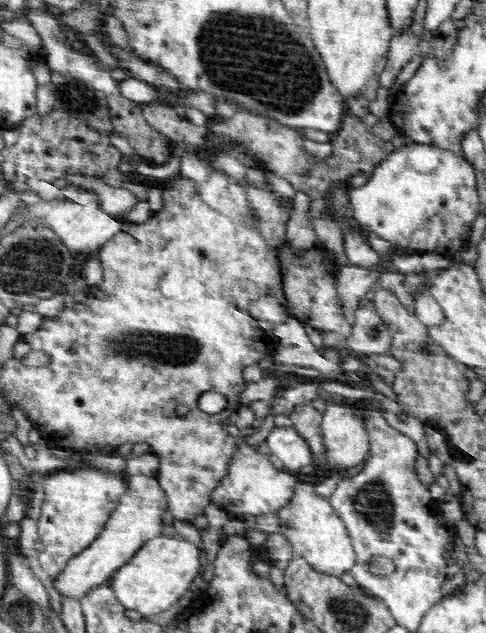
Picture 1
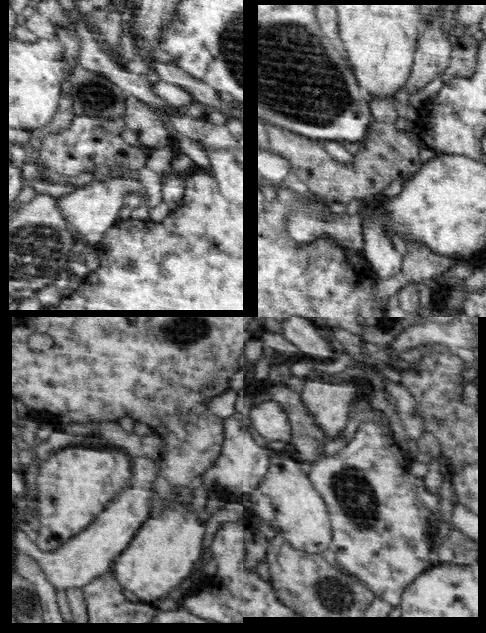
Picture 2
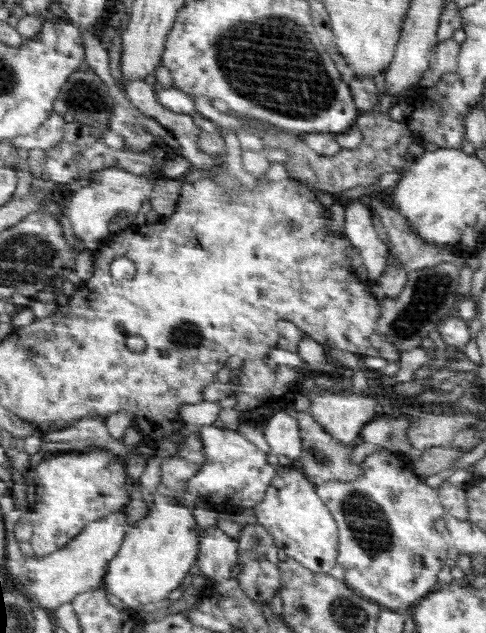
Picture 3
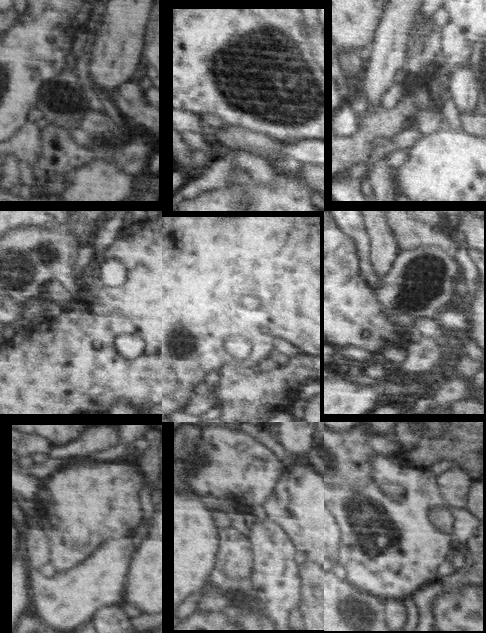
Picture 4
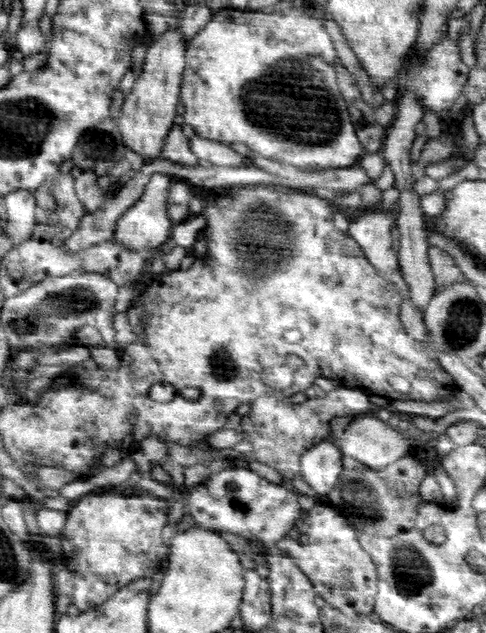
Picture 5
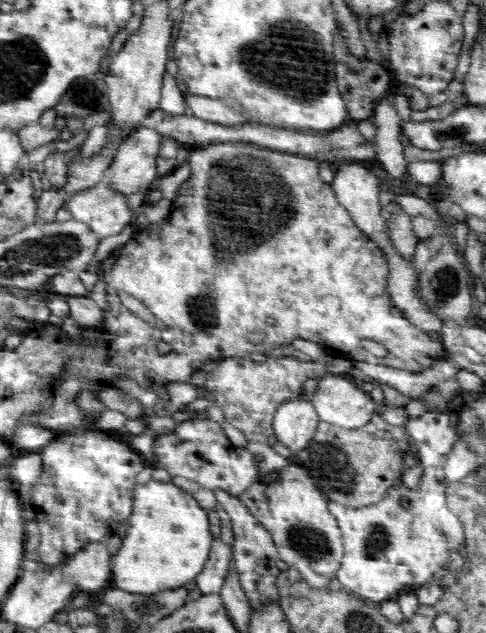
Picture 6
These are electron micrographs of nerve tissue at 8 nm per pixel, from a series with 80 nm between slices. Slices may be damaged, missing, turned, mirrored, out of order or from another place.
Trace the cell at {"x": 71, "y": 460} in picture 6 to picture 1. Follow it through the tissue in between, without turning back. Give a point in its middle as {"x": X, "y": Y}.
{"x": 77, "y": 507}

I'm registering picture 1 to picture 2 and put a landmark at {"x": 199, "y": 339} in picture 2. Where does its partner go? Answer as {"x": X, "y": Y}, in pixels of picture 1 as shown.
{"x": 200, "y": 356}

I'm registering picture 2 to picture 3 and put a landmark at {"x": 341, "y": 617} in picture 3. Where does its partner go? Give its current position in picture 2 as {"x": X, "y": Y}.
{"x": 332, "y": 601}

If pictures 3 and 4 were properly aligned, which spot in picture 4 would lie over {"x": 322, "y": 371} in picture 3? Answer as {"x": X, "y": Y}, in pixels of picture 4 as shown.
{"x": 312, "y": 376}

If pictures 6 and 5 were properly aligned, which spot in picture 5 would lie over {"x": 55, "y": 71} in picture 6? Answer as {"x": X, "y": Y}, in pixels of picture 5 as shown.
{"x": 66, "y": 123}

